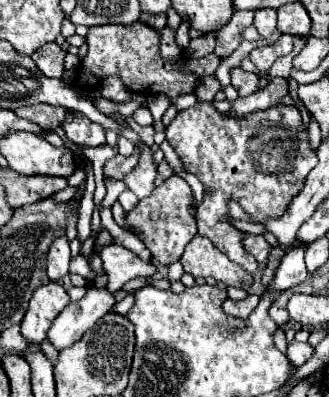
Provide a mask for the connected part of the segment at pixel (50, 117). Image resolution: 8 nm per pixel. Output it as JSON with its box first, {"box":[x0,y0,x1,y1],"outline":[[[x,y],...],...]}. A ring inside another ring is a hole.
{"box":[16,105,66,129],"outline":[[[32,105],[32,107],[20,107],[16,111],[20,117],[44,127],[44,129],[56,129],[60,125],[60,119],[64,119],[66,111],[60,107],[48,107],[48,105]]]}

